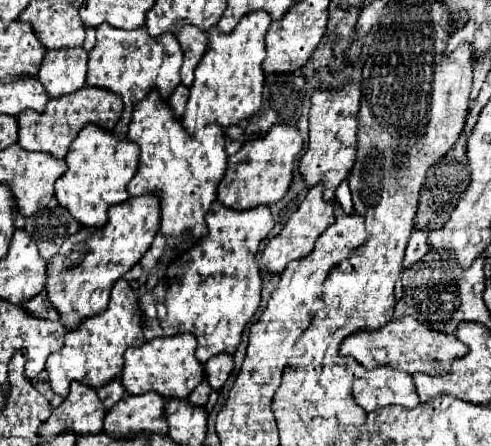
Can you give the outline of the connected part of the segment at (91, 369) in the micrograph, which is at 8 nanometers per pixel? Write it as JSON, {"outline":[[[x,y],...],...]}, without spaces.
{"outline":[[[118,279],[112,287],[108,309],[98,313],[96,317],[84,319],[76,329],[66,331],[64,347],[48,357],[46,371],[50,375],[52,391],[66,397],[70,381],[80,381],[98,389],[102,383],[108,383],[110,379],[120,375],[122,365],[124,365],[124,359],[122,359],[124,351],[132,345],[142,345],[142,343],[144,343],[142,311],[138,307],[138,301],[128,281]]]}

